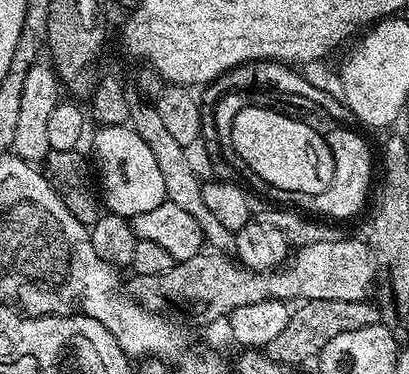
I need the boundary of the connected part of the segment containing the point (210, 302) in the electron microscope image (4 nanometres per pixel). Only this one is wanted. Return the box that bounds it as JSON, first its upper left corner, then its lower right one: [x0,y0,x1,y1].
[128,239,376,324]

